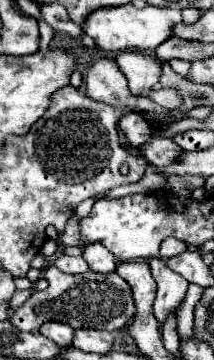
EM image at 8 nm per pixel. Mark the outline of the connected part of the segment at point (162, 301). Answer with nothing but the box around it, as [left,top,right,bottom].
[149,257,189,325]

